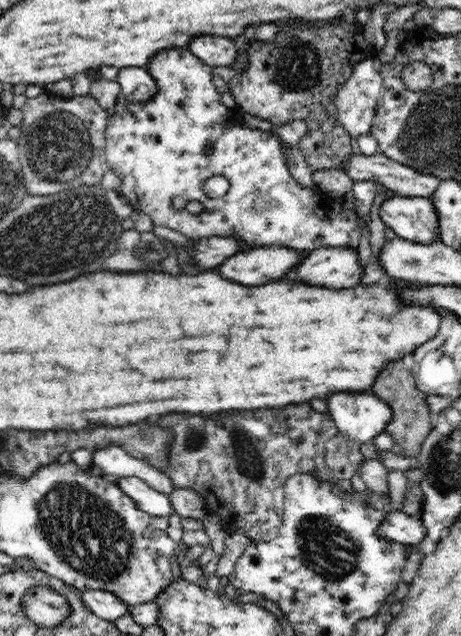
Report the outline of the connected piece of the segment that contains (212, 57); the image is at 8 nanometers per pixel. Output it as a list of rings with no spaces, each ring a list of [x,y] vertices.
[[[201,36],[192,41],[188,50],[213,67],[232,67],[236,63],[239,44],[219,36]]]

